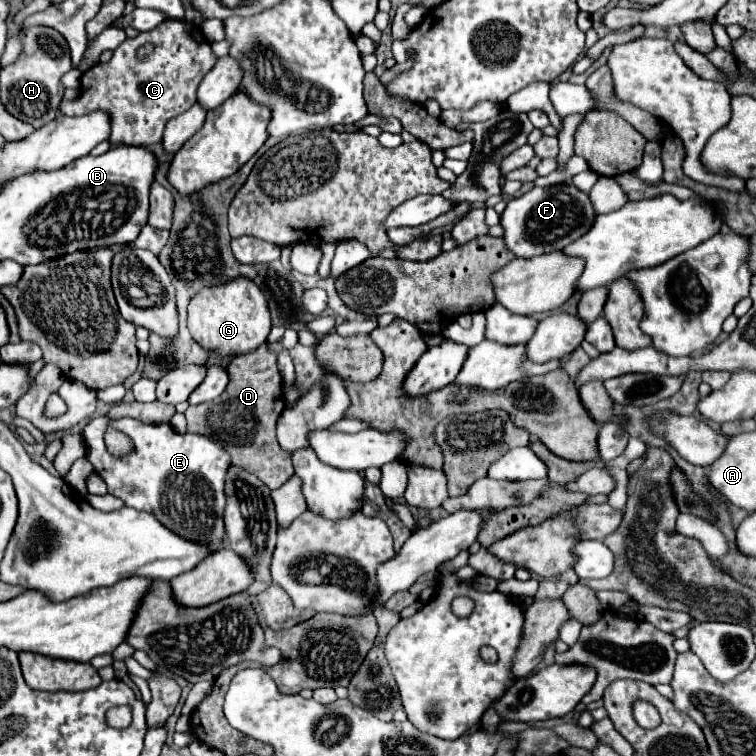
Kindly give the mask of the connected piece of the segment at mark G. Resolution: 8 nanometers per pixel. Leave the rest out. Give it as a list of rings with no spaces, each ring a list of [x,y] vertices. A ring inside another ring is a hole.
[[[237,276],[235,280],[227,280],[225,284],[201,288],[187,306],[187,326],[191,336],[203,348],[217,352],[219,356],[239,356],[253,352],[261,344],[265,344],[271,330],[269,306],[261,288],[253,280]]]

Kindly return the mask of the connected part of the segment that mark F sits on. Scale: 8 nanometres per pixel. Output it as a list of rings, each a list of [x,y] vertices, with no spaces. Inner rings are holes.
[[[571,182],[555,184],[549,188],[533,188],[531,192],[509,200],[505,212],[501,214],[501,226],[505,230],[505,246],[517,258],[533,258],[539,254],[549,254],[563,250],[573,240],[581,238],[589,226],[593,226],[593,206],[587,194],[579,192]]]

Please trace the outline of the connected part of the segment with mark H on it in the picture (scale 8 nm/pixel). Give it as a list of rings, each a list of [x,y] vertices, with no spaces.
[[[49,26],[21,28],[21,56],[1,70],[1,102],[19,120],[39,128],[57,116],[57,106],[63,98],[61,76],[71,70],[71,56],[65,38]]]

